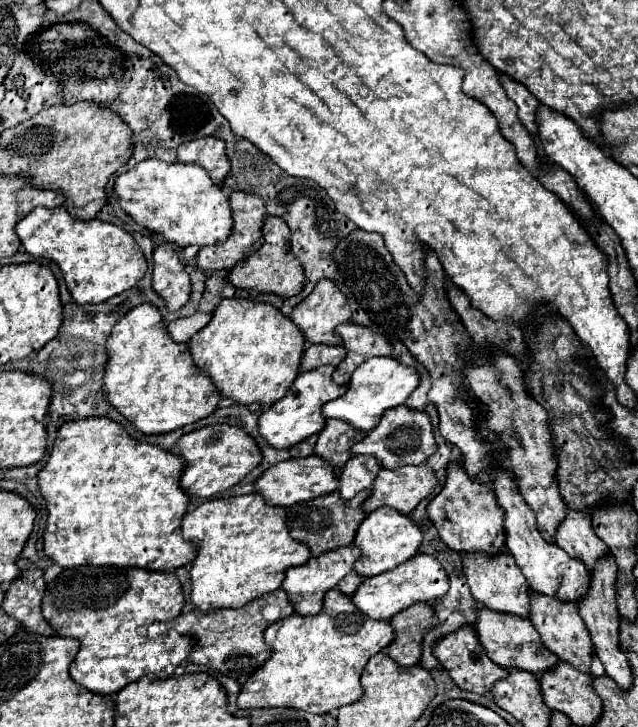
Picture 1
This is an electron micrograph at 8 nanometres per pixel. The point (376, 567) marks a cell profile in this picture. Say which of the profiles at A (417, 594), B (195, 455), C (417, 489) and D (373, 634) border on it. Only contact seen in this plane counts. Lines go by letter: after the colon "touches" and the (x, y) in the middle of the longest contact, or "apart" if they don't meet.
A: touches (392, 568)
B: apart
C: touches (392, 508)
D: apart

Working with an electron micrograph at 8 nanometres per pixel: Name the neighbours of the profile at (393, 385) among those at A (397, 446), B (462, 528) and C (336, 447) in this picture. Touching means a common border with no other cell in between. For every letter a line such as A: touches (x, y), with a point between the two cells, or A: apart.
A: touches (382, 415)
B: apart
C: touches (349, 423)

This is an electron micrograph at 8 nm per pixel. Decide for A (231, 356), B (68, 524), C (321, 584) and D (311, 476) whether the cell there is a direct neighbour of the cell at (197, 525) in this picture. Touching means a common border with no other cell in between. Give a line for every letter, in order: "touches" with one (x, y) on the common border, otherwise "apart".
A: apart
B: touches (189, 539)
C: touches (294, 566)
D: touches (270, 504)

